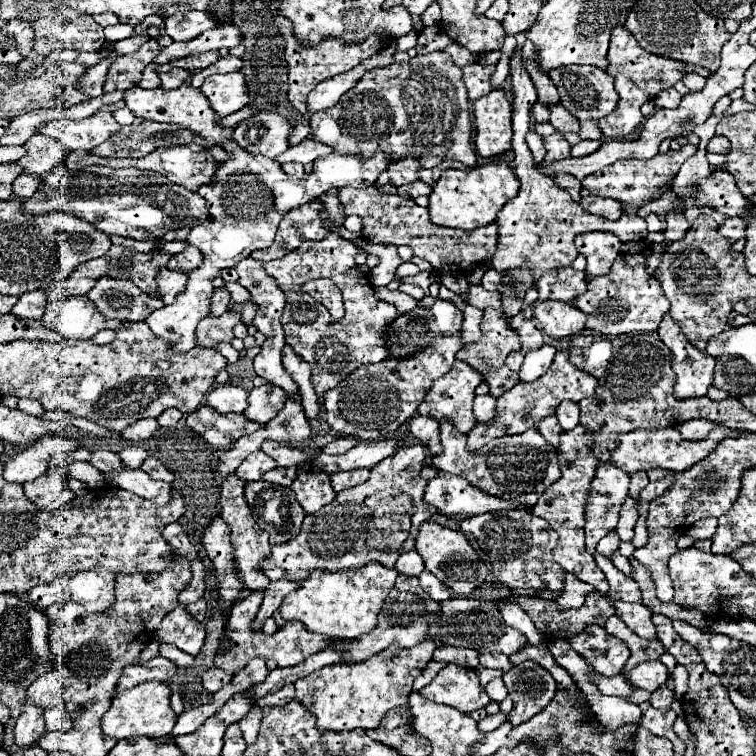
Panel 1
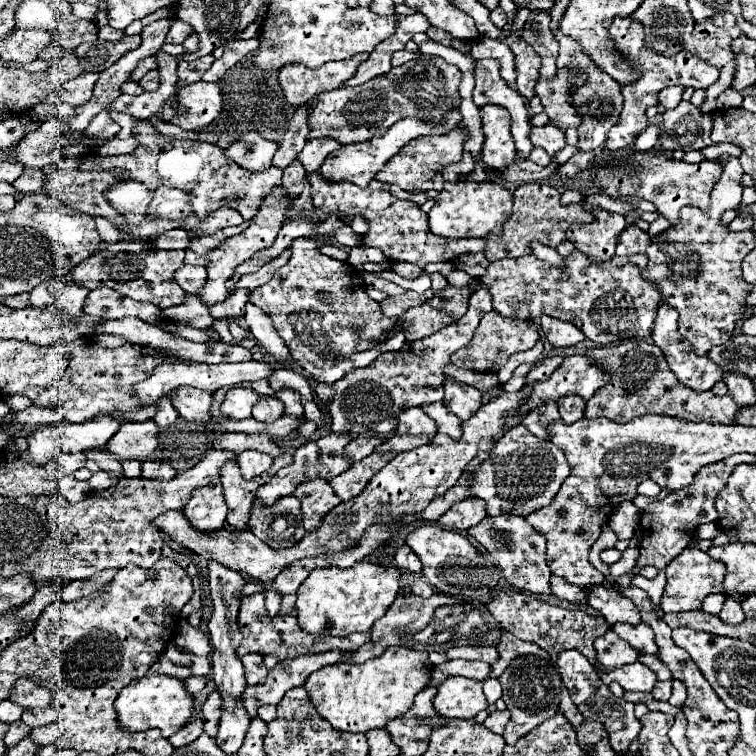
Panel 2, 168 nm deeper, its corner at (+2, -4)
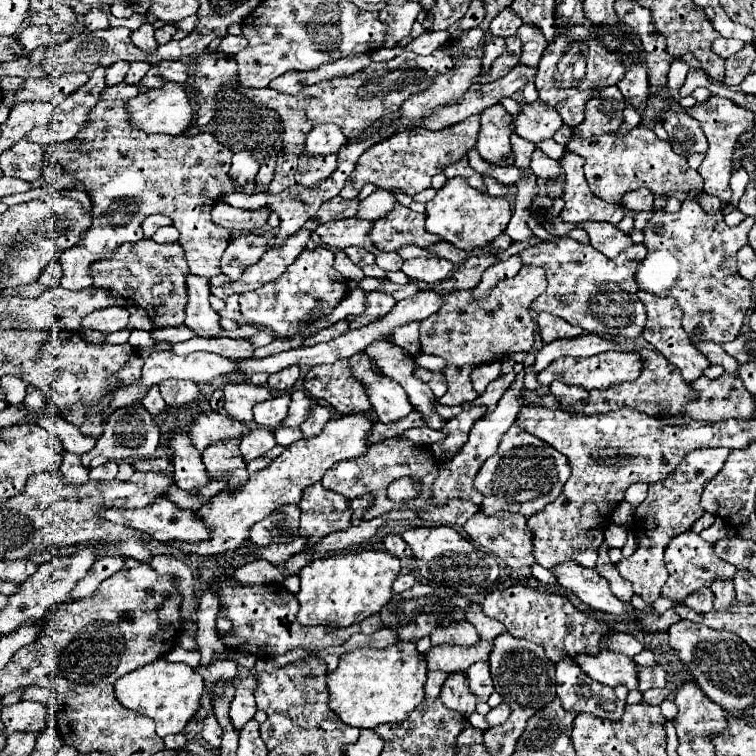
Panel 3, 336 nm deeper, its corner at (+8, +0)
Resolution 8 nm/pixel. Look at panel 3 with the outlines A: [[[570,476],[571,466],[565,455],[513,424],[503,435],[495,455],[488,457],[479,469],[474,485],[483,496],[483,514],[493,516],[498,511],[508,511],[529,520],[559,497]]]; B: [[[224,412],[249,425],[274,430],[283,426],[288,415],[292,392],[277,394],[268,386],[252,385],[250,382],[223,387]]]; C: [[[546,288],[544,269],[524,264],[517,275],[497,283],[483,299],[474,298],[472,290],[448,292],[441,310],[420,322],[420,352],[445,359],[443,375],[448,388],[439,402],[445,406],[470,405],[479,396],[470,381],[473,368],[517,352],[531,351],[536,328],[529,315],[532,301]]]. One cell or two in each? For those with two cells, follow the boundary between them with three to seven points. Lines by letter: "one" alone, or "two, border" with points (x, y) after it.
A: one
B: two, border (278, 395), (257, 402), (252, 407), (253, 423)
C: one

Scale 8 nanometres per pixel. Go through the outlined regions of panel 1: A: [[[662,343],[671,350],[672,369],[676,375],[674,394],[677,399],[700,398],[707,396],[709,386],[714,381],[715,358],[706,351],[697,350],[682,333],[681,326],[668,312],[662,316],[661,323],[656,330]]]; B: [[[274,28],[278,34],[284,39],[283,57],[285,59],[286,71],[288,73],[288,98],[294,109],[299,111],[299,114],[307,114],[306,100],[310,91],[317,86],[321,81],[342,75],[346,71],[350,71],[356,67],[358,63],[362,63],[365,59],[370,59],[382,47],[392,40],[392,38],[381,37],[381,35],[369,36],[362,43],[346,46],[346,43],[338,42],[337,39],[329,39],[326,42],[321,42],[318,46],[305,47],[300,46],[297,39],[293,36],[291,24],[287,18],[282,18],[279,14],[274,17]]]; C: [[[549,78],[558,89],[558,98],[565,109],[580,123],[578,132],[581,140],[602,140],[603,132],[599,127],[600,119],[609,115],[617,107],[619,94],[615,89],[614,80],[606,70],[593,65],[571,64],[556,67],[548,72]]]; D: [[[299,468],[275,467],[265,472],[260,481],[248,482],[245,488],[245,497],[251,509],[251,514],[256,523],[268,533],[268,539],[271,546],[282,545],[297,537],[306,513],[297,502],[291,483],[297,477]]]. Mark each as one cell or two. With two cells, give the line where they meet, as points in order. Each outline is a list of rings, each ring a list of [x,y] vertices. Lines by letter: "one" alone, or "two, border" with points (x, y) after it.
A: one
B: one
C: one
D: two, border (261, 480), (275, 485), (289, 487)

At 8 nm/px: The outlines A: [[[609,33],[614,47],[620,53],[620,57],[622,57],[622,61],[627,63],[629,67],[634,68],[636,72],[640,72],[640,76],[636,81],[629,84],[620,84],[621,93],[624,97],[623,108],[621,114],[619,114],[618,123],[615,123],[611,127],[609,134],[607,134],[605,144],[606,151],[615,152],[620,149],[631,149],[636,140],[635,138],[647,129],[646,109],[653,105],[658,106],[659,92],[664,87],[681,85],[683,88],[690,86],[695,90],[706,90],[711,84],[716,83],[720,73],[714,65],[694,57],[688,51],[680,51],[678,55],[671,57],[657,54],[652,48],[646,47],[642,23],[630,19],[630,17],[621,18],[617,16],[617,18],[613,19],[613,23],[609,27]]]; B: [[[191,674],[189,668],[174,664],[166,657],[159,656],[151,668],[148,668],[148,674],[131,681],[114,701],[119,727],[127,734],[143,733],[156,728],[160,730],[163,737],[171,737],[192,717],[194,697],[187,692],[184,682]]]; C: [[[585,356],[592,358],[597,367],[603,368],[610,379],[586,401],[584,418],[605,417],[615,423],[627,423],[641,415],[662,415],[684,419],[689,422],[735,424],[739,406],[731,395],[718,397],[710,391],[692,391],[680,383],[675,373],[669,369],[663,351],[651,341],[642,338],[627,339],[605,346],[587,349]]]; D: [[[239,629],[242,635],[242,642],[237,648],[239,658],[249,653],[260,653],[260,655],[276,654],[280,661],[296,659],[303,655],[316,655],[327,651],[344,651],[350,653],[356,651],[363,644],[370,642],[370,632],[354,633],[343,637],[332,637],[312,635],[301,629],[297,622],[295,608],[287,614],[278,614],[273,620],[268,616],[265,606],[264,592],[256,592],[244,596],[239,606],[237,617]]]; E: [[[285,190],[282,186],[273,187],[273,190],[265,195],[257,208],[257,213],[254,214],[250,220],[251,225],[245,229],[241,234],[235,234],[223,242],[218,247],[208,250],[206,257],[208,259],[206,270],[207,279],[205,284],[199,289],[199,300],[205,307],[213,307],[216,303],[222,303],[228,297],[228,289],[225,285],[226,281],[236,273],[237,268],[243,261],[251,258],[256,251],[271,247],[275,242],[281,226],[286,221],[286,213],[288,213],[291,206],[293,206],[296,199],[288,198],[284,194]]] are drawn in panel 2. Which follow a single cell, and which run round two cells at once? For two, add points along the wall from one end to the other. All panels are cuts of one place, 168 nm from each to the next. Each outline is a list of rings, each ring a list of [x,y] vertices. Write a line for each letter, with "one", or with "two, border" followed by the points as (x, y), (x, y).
A: one
B: two, border (148, 674), (167, 674), (183, 680)
C: one
D: one
E: one

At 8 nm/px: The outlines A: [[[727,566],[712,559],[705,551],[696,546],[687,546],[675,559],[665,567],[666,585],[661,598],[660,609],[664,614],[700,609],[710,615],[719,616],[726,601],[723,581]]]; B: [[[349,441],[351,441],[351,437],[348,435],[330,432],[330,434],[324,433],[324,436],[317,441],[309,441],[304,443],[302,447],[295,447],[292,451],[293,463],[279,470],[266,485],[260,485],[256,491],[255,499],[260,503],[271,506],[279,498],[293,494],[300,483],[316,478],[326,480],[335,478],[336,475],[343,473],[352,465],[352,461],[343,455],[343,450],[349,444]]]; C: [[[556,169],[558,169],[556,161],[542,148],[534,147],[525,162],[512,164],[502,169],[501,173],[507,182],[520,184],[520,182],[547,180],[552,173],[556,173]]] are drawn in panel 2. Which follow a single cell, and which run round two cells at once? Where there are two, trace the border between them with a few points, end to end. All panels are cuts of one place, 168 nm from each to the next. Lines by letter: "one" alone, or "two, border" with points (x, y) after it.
A: two, border (725, 594), (719, 591), (710, 594), (700, 607)
B: one
C: two, border (527, 158), (542, 166), (548, 164), (553, 159)

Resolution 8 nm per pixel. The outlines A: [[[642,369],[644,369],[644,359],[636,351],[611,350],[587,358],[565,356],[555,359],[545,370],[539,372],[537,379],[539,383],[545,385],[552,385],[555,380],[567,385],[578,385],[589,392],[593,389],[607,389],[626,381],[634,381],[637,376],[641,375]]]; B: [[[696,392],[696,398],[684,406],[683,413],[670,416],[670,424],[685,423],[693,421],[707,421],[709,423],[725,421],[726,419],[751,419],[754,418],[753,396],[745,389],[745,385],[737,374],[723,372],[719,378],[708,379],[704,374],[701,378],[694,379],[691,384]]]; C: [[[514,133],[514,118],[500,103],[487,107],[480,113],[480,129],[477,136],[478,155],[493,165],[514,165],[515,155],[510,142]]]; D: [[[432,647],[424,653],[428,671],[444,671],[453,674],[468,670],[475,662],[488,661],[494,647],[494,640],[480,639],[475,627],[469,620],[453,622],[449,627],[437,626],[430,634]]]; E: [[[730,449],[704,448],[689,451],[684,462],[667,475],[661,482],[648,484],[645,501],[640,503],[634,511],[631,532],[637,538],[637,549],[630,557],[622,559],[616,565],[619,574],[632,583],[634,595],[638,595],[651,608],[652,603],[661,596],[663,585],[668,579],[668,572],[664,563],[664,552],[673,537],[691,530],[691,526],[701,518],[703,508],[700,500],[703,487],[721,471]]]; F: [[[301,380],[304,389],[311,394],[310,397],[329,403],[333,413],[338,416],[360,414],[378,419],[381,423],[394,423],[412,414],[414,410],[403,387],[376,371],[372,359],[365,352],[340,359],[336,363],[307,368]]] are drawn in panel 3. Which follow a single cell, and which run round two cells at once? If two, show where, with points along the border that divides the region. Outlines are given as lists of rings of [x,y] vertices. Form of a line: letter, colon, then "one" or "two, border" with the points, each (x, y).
A: one
B: one
C: one
D: two, border (480, 639), (471, 645), (458, 643), (432, 645)
E: one
F: two, border (348, 359), (350, 373), (362, 384), (376, 418)

